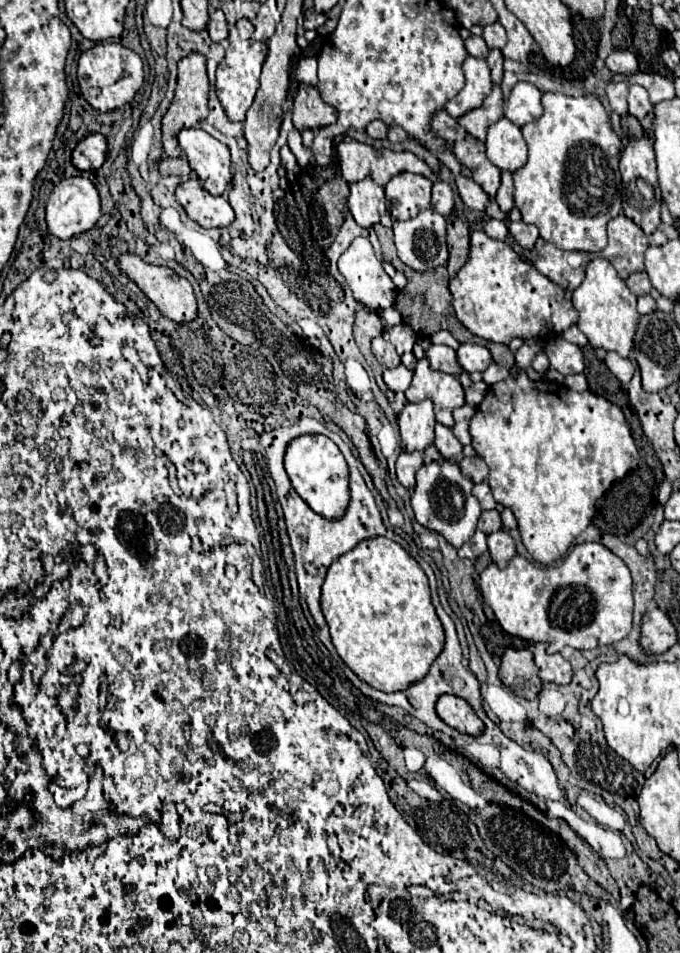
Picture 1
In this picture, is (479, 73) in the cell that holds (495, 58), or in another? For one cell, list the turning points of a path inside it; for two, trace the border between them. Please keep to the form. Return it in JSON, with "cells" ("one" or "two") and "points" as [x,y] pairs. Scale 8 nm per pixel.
{"cells":"two","points":[[486,59],[490,70],[492,84]]}

